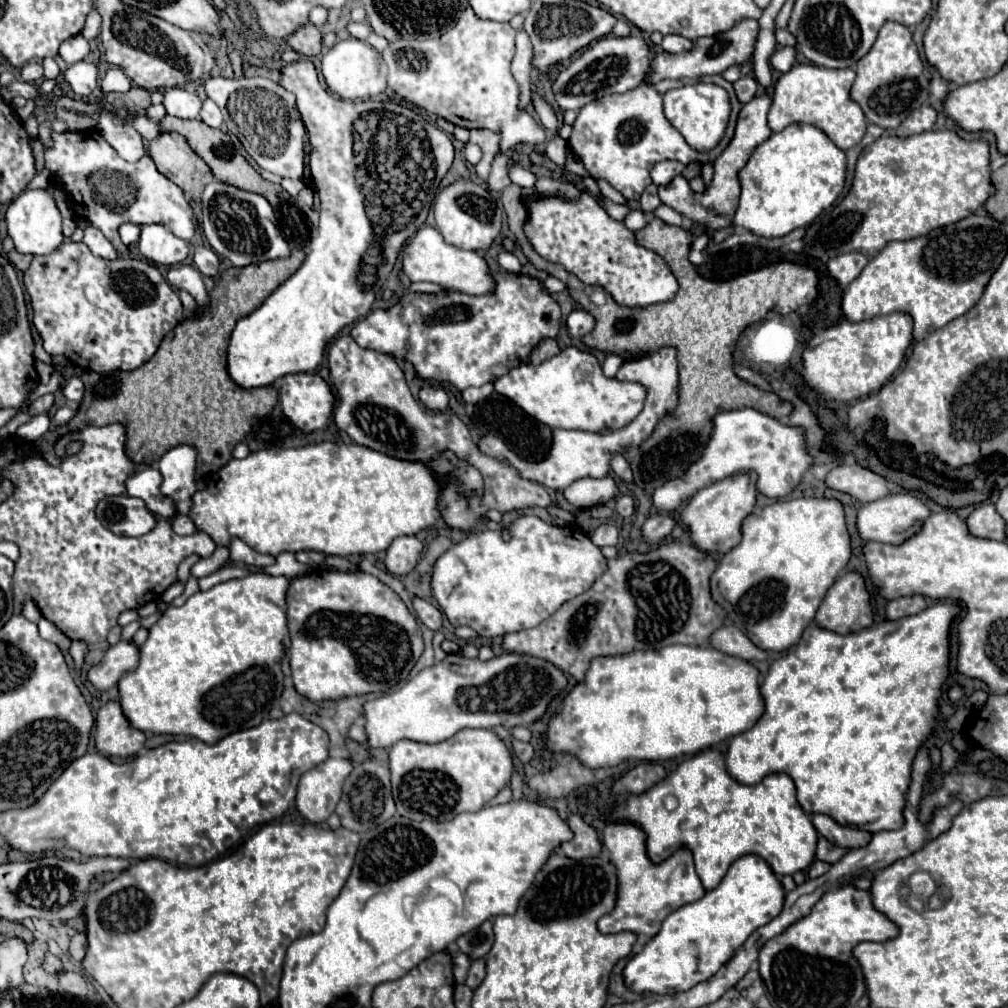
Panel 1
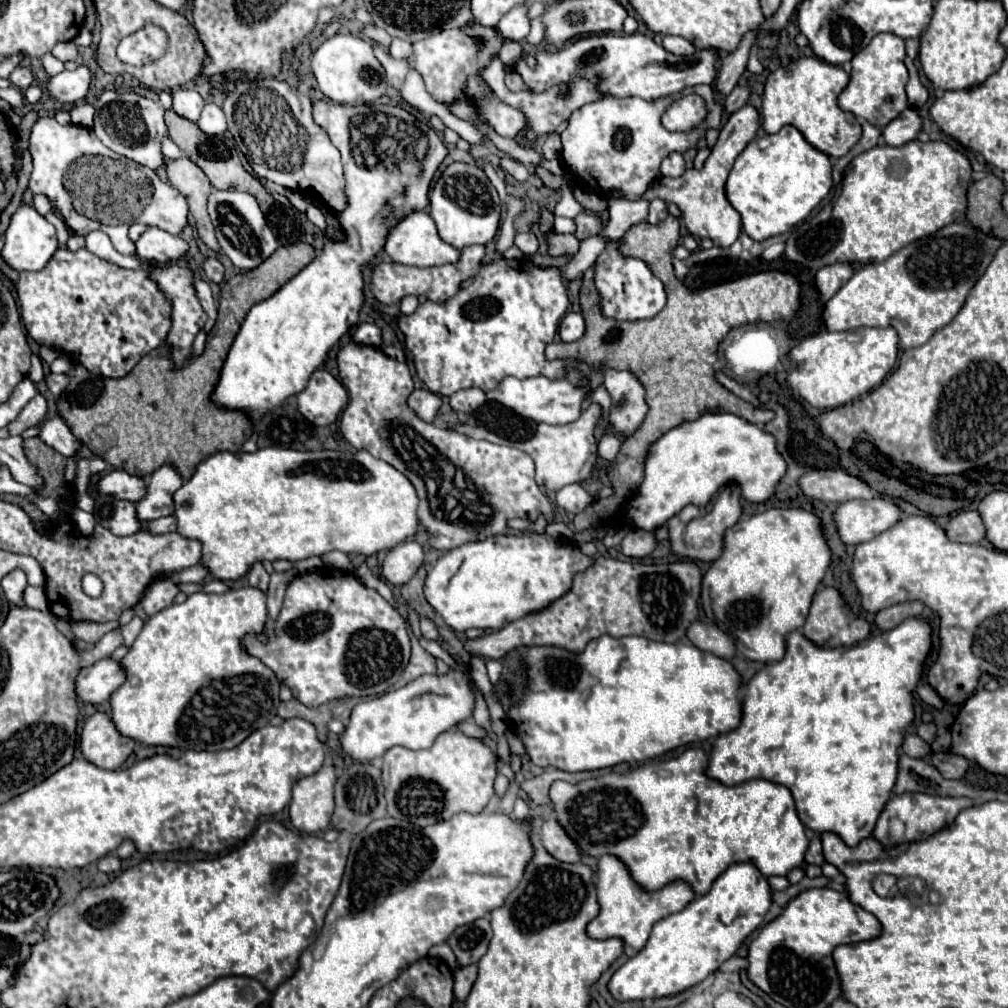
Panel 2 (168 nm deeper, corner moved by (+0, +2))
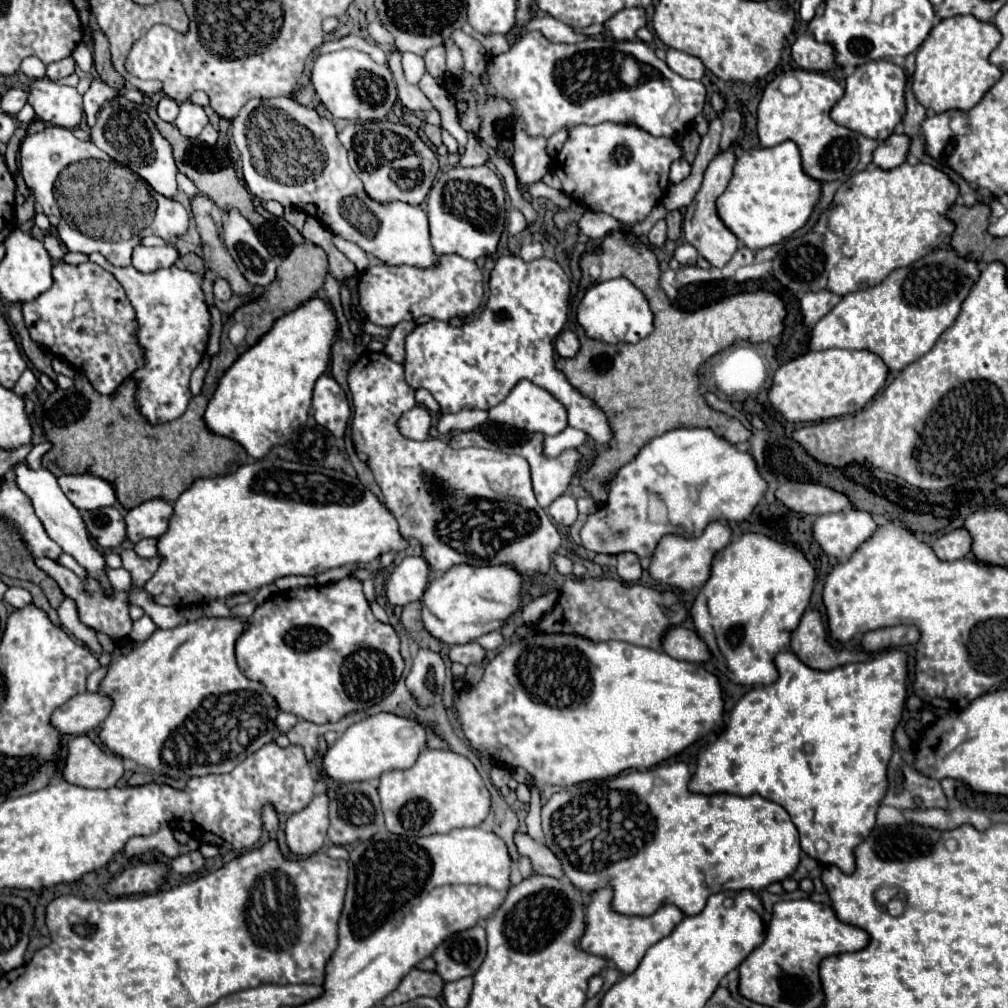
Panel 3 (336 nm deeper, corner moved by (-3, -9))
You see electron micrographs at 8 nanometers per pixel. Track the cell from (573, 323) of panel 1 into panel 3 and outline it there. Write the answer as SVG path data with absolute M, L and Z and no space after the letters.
M562 331L556 339L556 351L560 357L574 357L580 349L580 343L572 331Z

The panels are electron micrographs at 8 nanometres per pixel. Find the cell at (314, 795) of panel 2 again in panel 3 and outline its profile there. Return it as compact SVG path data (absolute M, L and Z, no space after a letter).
M322 793L306 809L286 821L286 845L294 855L312 855L324 845L328 831L328 795Z

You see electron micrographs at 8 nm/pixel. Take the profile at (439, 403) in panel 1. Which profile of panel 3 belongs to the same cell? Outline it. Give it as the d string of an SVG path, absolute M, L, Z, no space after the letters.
M422 405L412 407L410 411L402 413L402 417L398 419L400 433L404 433L404 437L408 437L408 439L417 441L423 441L428 437L428 433L424 435L424 427L428 427L428 431L430 431L430 425L432 425L430 411Z

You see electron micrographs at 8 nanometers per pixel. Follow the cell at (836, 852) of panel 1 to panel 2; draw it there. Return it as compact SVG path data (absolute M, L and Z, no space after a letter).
M813 836L811 838L809 850L805 854L805 862L807 864L817 864L817 866L823 866L825 864L825 856L823 856L823 850L821 850L821 838L819 836Z

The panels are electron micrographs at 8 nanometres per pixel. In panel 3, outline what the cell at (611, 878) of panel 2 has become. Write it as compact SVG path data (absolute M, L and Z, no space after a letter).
M604 887L604 889L600 889L592 895L592 901L586 909L586 929L584 929L580 947L590 955L598 955L602 959L614 961L618 971L628 975L638 967L646 949L652 947L654 943L658 943L660 939L664 939L668 933L672 933L672 929L682 921L684 915L674 905L664 905L650 917L618 915L610 909L610 899L612 899L612 889L610 887Z

